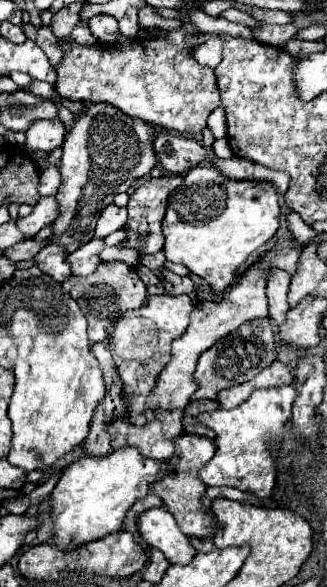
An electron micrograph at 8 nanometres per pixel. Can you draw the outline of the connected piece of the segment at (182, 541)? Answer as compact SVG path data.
M152 508L138 516L138 530L142 538L164 552L170 564L188 564L196 550L190 538L180 532L174 516L166 508Z

